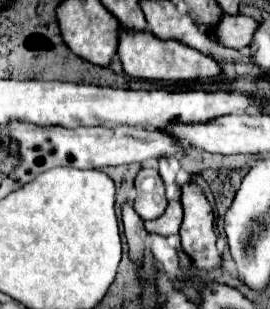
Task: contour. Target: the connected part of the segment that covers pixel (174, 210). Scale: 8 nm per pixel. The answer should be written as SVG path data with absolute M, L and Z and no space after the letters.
M177 194L175 200L169 202L165 214L163 214L161 218L155 218L155 220L145 222L145 228L147 228L147 232L151 232L151 234L171 236L171 234L177 234L177 232L179 232L181 220L183 220L183 208L181 208L179 194Z

